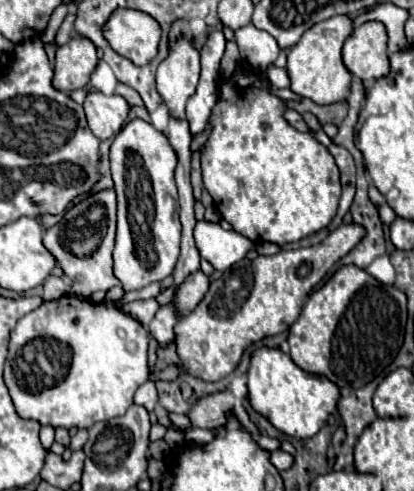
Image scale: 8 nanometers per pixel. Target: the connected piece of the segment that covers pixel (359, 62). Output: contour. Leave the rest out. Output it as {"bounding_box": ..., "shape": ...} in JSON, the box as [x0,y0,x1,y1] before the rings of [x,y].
{"bounding_box":[343,21,389,79],"shape":[[[381,21],[355,27],[343,45],[343,63],[359,79],[379,79],[389,73],[387,31]]]}

